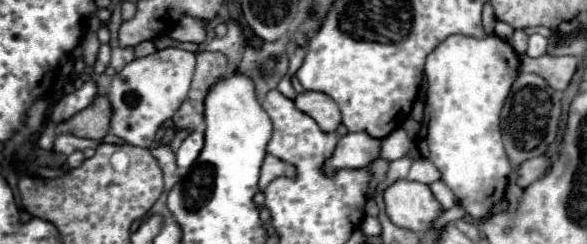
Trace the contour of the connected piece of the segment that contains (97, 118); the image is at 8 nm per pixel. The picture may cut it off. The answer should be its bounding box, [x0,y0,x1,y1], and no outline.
[57,95,111,139]

